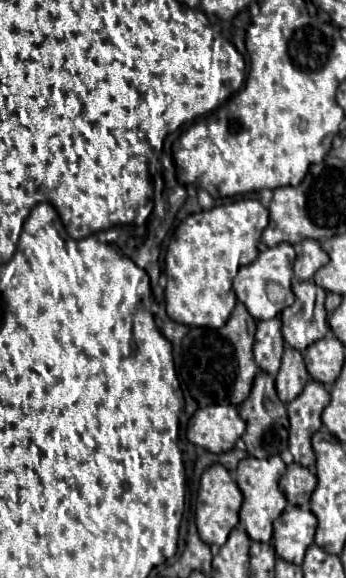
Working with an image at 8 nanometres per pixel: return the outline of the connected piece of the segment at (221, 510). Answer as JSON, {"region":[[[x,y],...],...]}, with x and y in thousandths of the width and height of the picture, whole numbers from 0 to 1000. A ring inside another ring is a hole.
{"region":[[[639,803],[604,806],[581,824],[581,848],[569,858],[569,917],[587,938],[645,945],[656,938],[662,920],[691,903],[691,879],[702,872],[702,855],[679,830],[662,824],[656,810]]]}

